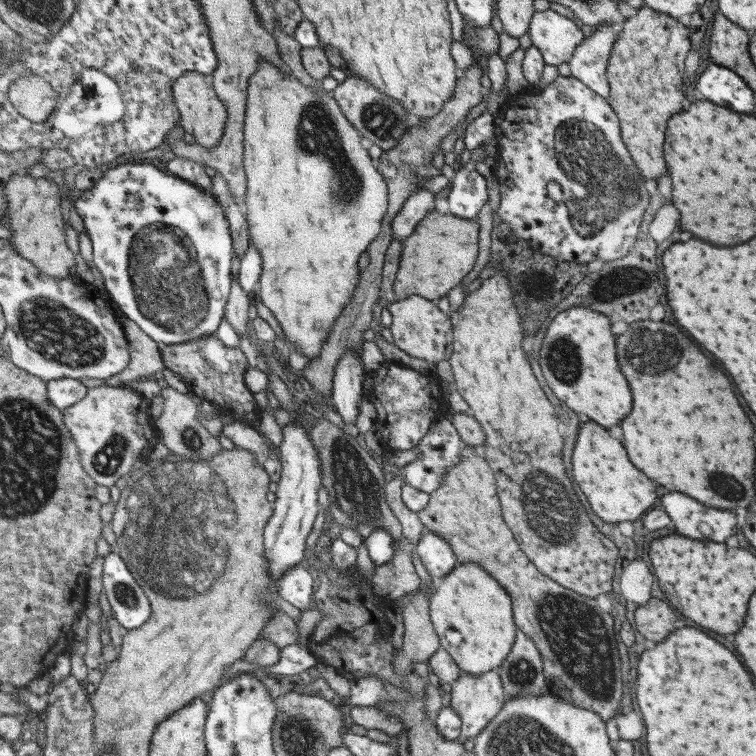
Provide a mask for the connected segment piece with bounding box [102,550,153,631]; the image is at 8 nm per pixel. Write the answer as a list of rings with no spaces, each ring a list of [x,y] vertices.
[[[115,550],[106,556],[102,581],[111,611],[124,628],[129,631],[141,628],[151,618],[153,612],[147,594]]]

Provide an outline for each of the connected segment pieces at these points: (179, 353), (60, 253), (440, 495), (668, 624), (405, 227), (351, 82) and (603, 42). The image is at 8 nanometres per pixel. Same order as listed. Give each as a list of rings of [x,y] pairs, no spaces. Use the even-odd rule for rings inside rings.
[[[210,334],[181,344],[161,346],[161,351],[166,366],[182,376],[192,393],[215,403],[218,412],[231,413],[249,426],[259,422],[262,409],[257,407],[253,392],[245,384],[250,366],[241,348],[225,346],[217,336]]]
[[[21,171],[13,175],[8,182],[6,197],[6,217],[9,222],[6,226],[13,232],[11,242],[21,256],[32,260],[45,274],[61,279],[75,274],[76,254],[71,252],[65,240],[65,216],[59,186],[55,182],[45,180],[44,177],[33,178],[26,171]]]
[[[465,445],[461,451],[460,463],[452,466],[443,480],[443,486],[430,496],[430,504],[418,516],[426,530],[439,533],[451,544],[457,562],[479,563],[489,571],[512,596],[514,617],[518,628],[527,633],[537,644],[543,655],[545,676],[549,687],[559,690],[559,694],[581,708],[597,713],[602,719],[613,718],[617,704],[621,702],[621,674],[619,674],[619,656],[617,642],[613,634],[613,620],[607,612],[599,610],[593,598],[583,596],[556,580],[549,578],[537,568],[525,555],[517,541],[516,533],[504,520],[496,473],[488,460],[477,448]]]
[[[651,598],[645,606],[635,608],[633,614],[634,630],[641,632],[647,640],[653,642],[661,642],[675,628],[675,620],[677,620],[671,608],[657,598]]]
[[[419,188],[409,197],[403,210],[395,217],[394,240],[404,241],[409,238],[416,226],[435,208],[437,208],[435,193]]]
[[[346,77],[333,90],[333,96],[361,136],[383,151],[397,147],[399,141],[405,137],[411,127],[412,121],[404,104],[380,91],[367,77]]]
[[[610,24],[596,26],[589,36],[581,40],[573,52],[573,58],[567,62],[570,76],[582,80],[594,93],[605,99],[609,96],[606,66],[618,29],[617,25]]]

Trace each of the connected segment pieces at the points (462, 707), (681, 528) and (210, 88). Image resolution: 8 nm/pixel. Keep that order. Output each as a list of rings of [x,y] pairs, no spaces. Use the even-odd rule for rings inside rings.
[[[493,669],[475,676],[473,673],[462,670],[459,678],[452,684],[451,705],[457,709],[459,716],[462,716],[463,719],[462,736],[459,738],[462,743],[467,738],[475,740],[476,736],[479,736],[488,727],[488,724],[492,722],[509,700],[509,694],[504,688],[500,673],[500,670]]]
[[[679,492],[665,494],[659,504],[669,514],[675,532],[685,538],[725,542],[737,530],[733,512],[707,508]]]
[[[187,72],[174,84],[176,105],[181,113],[180,124],[184,131],[195,137],[199,146],[217,148],[228,126],[228,108],[220,99],[210,77],[199,72]]]

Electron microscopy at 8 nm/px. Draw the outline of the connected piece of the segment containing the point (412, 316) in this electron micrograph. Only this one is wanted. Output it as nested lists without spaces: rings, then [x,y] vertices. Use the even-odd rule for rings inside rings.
[[[413,295],[405,300],[397,300],[388,308],[392,315],[391,333],[394,343],[408,355],[437,364],[450,360],[454,353],[454,324],[451,313],[442,312],[436,302],[421,295]]]

